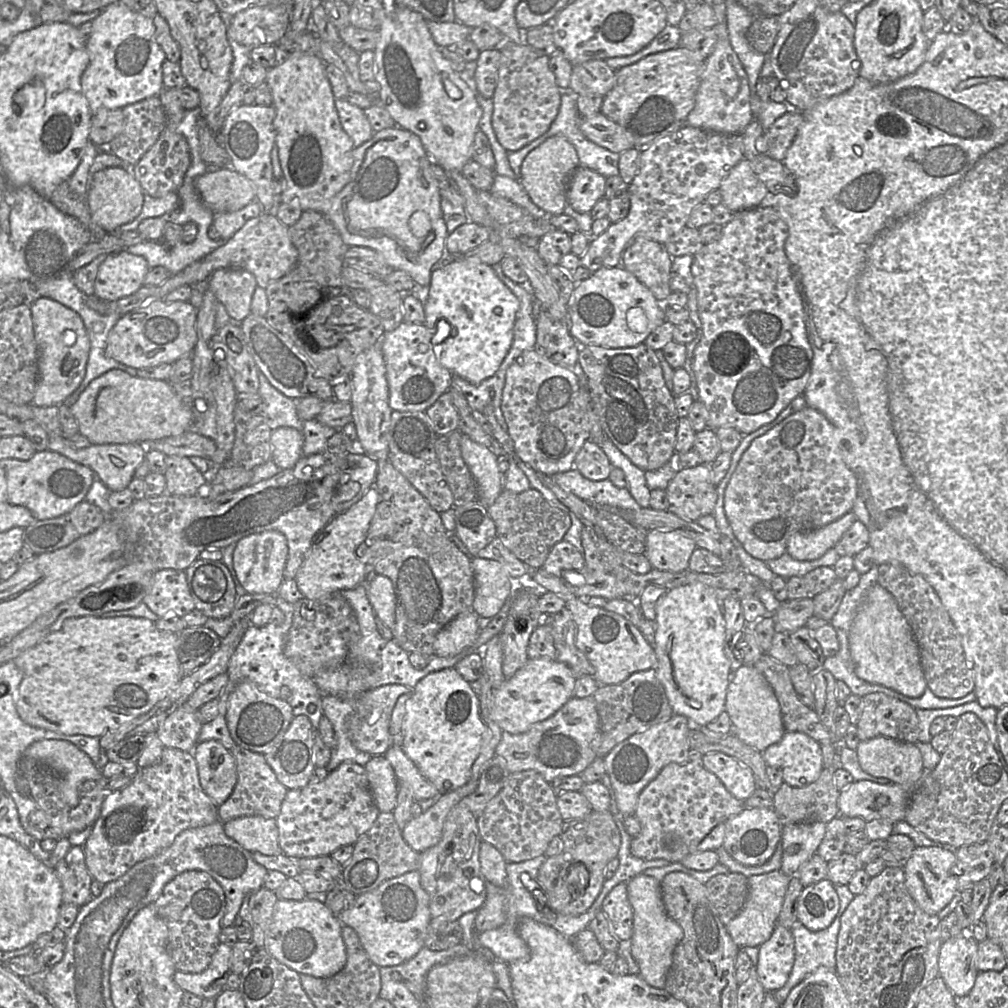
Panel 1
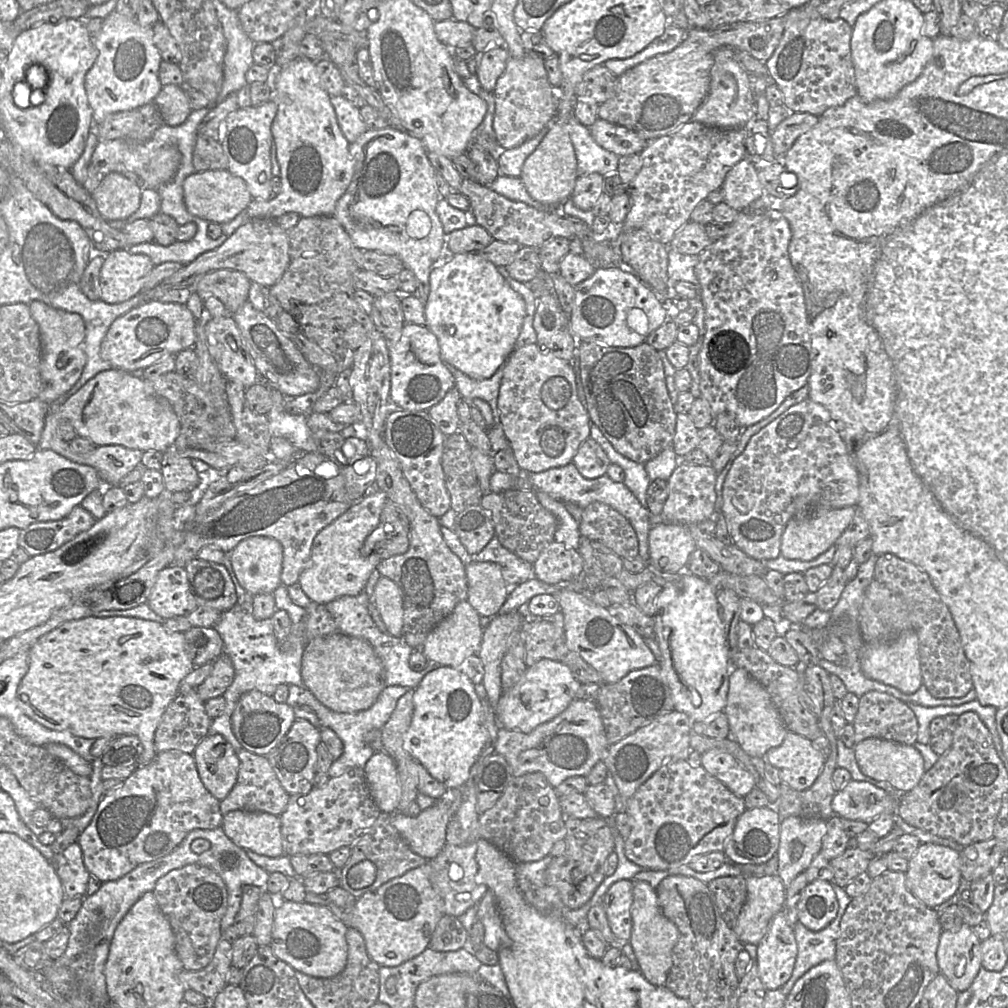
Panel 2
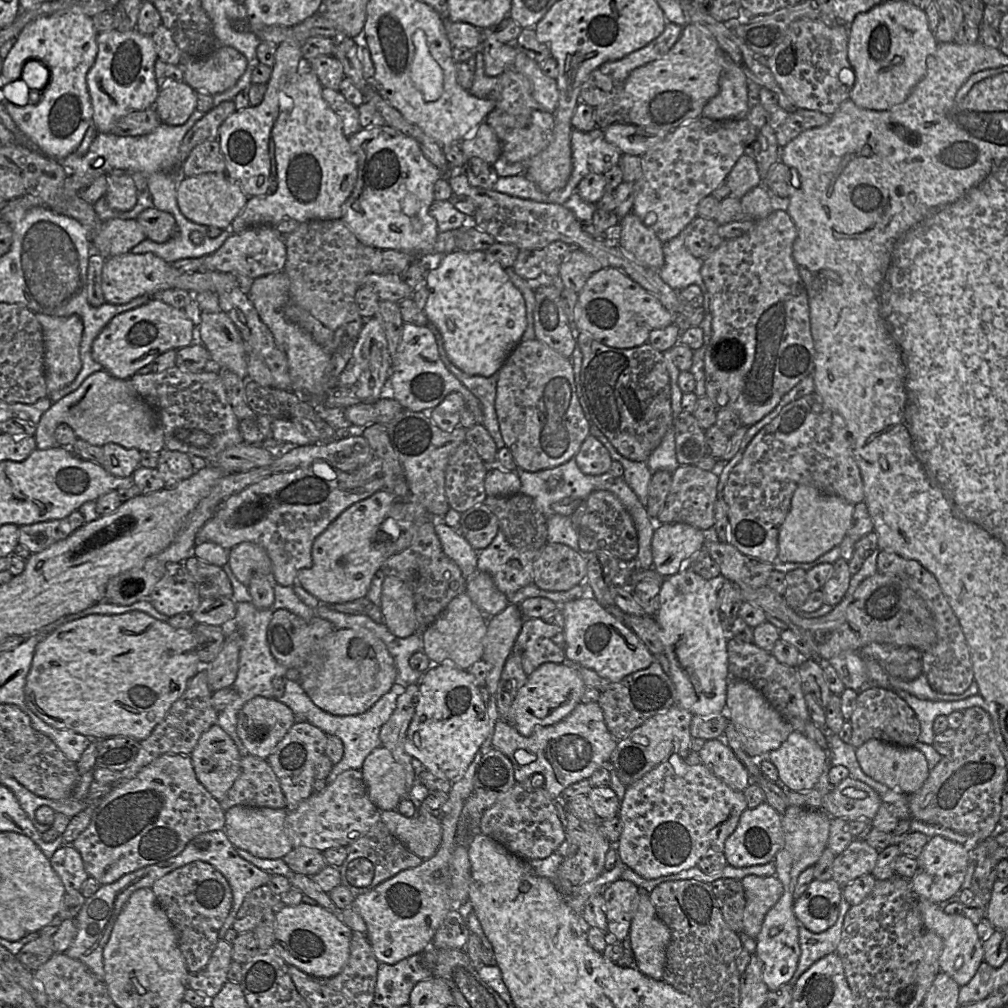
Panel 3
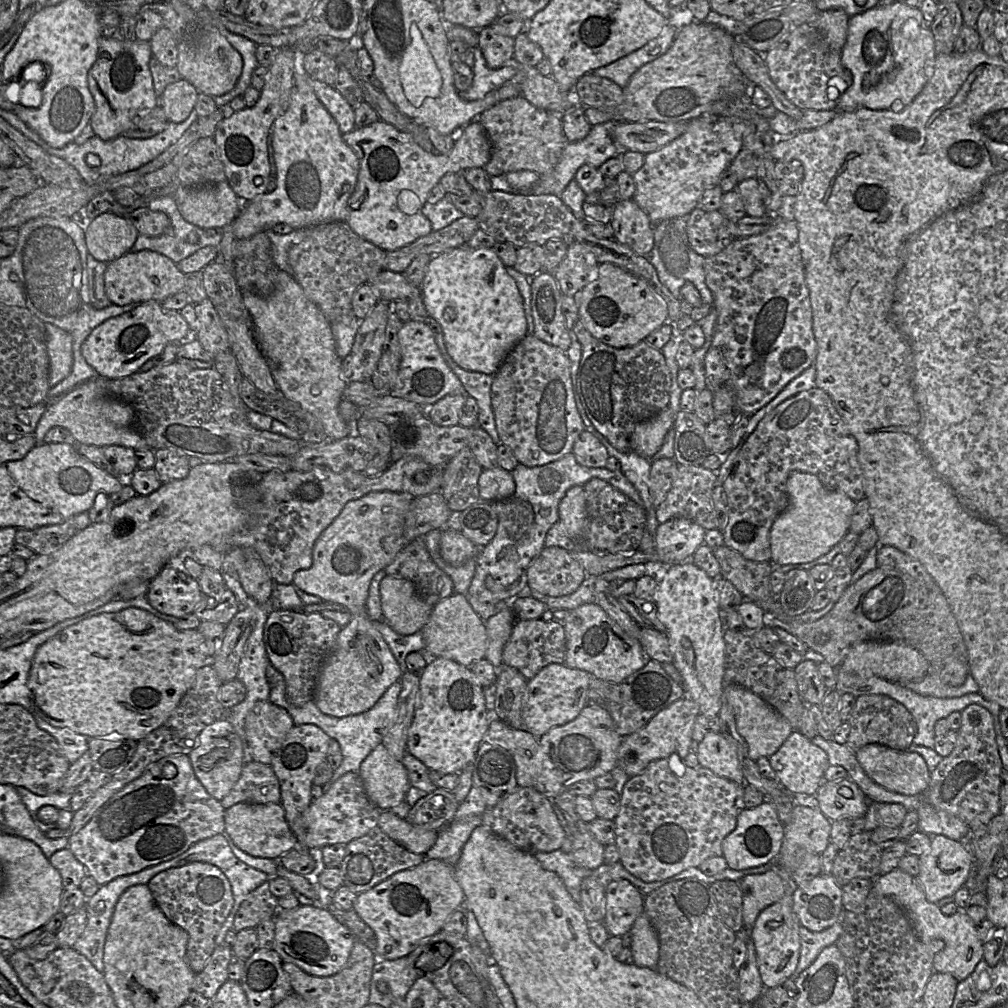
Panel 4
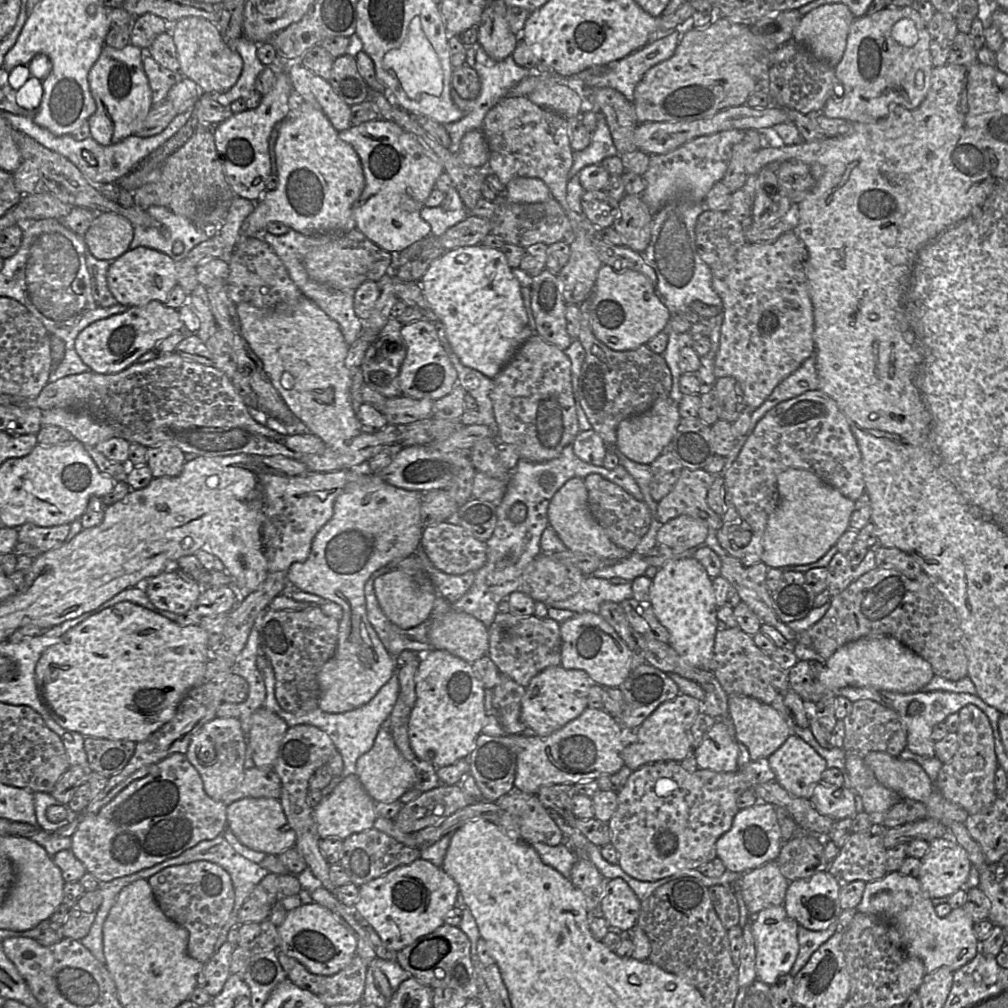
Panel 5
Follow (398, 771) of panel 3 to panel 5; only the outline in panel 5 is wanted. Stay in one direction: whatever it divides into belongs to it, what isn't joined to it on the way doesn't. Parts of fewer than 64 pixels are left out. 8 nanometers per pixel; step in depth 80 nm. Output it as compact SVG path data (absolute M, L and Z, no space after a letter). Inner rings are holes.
M389 718L383 723L373 747L356 762L356 775L366 792L377 803L392 803L413 788L416 780L414 766L407 761L395 745L389 728Z

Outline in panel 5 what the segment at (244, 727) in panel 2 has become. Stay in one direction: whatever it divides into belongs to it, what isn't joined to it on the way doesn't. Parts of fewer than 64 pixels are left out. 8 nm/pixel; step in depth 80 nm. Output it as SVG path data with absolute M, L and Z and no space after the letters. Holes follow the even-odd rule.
M261 707L251 719L248 744L252 748L255 766L274 768L281 741L288 730L288 725L276 713Z

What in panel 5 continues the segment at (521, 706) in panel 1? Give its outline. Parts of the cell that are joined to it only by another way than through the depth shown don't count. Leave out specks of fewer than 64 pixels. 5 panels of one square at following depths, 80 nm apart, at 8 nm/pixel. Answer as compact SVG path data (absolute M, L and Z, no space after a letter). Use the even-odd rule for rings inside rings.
M551 666L536 675L522 699L522 720L531 733L547 736L579 717L588 708L590 689L597 683L583 670Z

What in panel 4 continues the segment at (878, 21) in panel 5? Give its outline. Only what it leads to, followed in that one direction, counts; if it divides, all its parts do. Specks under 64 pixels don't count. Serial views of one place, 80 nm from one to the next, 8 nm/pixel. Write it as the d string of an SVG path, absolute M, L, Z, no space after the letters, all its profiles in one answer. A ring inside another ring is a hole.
M900 2L875 7L850 17L847 40L842 49L841 63L852 76L852 85L839 98L838 110L902 110L922 91L931 78L936 61L934 36L920 8Z

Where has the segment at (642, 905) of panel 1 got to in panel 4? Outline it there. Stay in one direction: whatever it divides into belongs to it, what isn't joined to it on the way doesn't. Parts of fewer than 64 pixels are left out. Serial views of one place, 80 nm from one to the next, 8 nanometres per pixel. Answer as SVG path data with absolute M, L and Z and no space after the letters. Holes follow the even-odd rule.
M644 911L635 920L629 936L633 964L655 969L659 959L659 938Z

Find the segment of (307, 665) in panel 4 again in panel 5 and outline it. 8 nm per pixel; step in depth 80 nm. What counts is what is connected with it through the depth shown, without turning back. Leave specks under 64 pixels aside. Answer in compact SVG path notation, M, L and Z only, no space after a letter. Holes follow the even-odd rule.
M314 605L305 610L272 610L264 612L260 629L260 645L269 659L275 676L275 697L279 706L286 712L304 715L318 707L318 674L326 662L335 654L338 643L339 620L327 616L320 606Z

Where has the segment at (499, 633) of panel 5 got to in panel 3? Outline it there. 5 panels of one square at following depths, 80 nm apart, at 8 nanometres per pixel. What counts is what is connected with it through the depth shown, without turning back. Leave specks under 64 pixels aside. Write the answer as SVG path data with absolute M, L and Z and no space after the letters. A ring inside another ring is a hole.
M525 618L515 640L514 650L520 654L527 676L543 663L564 663L564 629L556 623L548 624L541 618Z

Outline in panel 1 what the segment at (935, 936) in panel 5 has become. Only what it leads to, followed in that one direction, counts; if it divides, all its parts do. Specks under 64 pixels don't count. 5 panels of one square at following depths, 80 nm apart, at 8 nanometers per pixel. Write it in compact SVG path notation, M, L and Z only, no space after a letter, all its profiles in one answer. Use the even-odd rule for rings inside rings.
M968 932L943 941L939 951L939 976L956 998L967 995L978 974L978 942Z

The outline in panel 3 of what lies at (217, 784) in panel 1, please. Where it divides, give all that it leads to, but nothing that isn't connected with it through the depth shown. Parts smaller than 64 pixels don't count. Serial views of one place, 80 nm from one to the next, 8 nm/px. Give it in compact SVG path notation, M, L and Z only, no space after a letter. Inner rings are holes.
M218 724L201 735L190 758L197 779L217 800L225 796L240 774L238 747Z

